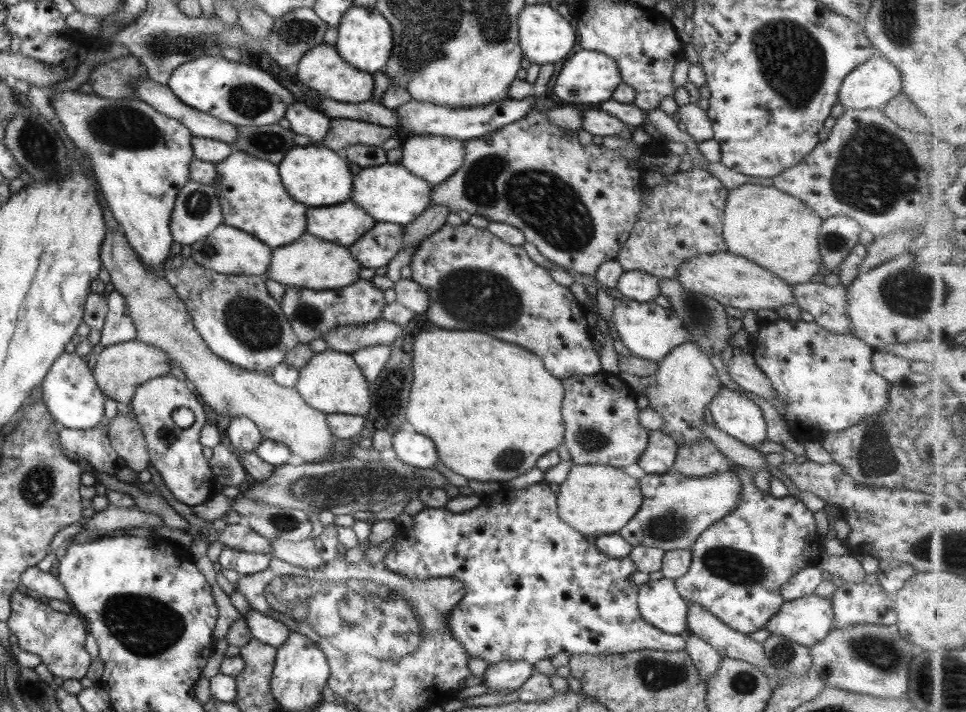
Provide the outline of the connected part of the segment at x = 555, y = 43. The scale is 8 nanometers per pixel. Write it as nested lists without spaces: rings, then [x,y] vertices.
[[[548,3],[523,5],[518,12],[516,23],[519,48],[530,64],[540,66],[562,63],[575,42],[573,23],[567,22],[558,12],[549,7]]]

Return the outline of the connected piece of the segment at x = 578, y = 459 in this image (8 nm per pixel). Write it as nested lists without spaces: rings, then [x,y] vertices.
[[[598,372],[593,376],[561,378],[563,401],[561,416],[564,433],[563,444],[575,465],[604,464],[612,467],[636,463],[647,444],[647,430],[637,420],[639,409],[635,393],[618,375]]]

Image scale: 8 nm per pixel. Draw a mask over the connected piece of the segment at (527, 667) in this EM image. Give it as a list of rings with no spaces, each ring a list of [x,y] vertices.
[[[503,660],[488,665],[481,678],[489,690],[515,690],[532,674],[532,665],[524,660]]]

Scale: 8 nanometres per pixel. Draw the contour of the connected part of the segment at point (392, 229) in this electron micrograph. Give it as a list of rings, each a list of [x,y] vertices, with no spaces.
[[[375,223],[353,244],[348,246],[351,257],[361,268],[387,266],[395,254],[401,250],[402,226],[393,223]]]

